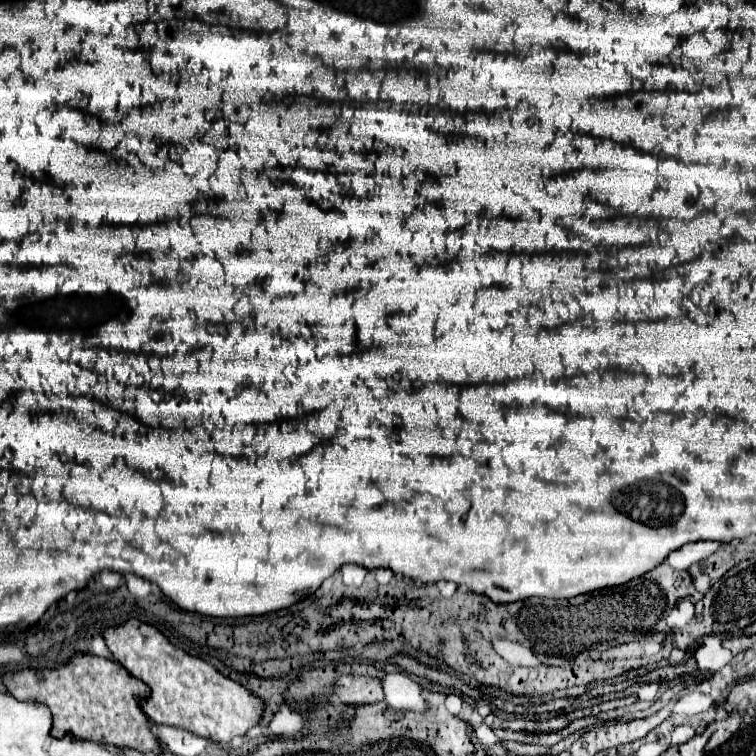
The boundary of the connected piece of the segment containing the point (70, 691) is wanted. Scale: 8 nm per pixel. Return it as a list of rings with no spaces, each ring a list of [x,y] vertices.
[[[75,653],[65,667],[3,673],[1,679],[7,693],[15,699],[31,699],[49,707],[53,715],[53,735],[57,737],[71,733],[77,739],[133,747],[143,753],[161,753],[157,737],[149,731],[149,719],[139,707],[139,699],[147,697],[151,689],[111,659]]]

